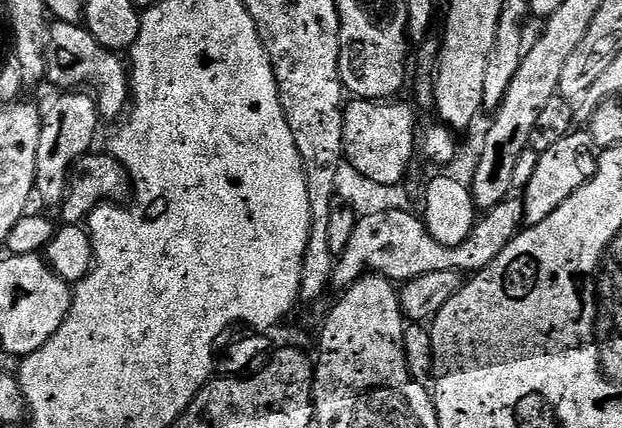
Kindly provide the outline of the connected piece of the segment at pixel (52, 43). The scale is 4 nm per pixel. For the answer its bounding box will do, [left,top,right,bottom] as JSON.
[45,20,131,121]

